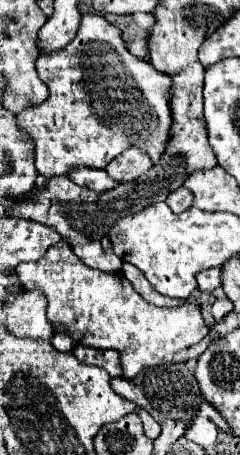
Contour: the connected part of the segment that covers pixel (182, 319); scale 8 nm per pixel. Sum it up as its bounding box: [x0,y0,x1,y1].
[16,237,208,381]

